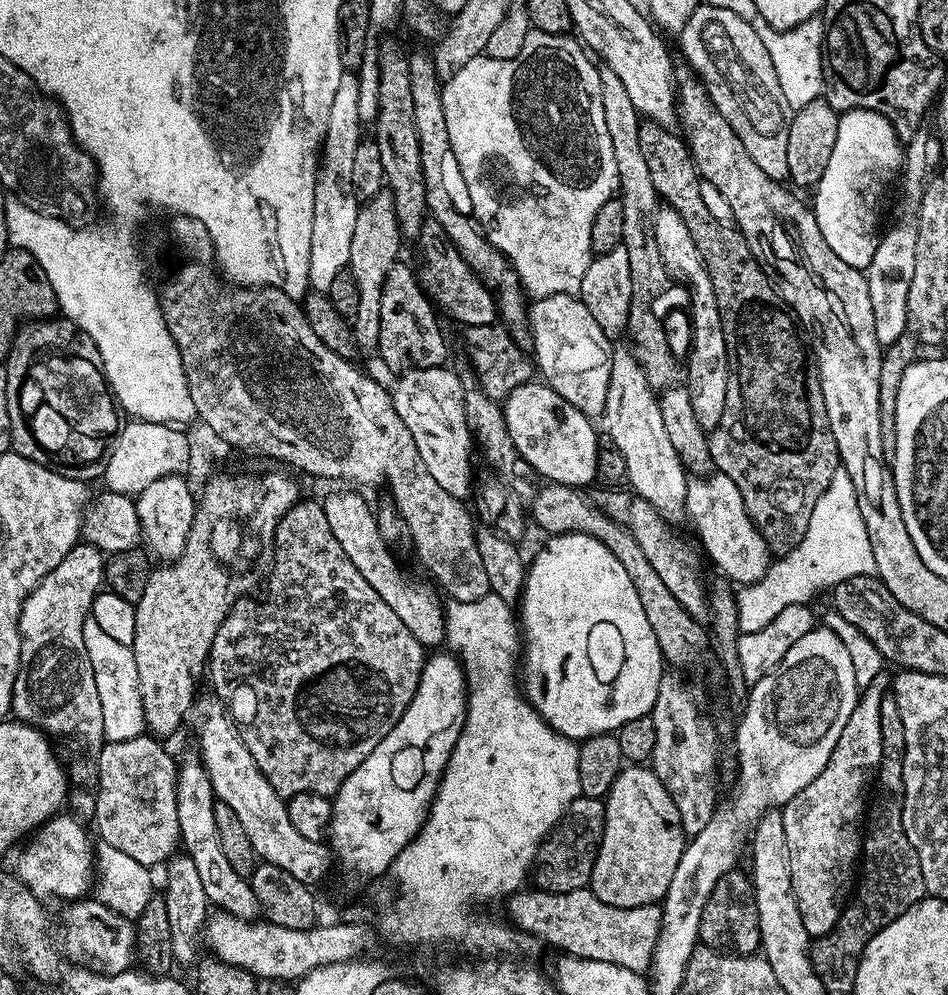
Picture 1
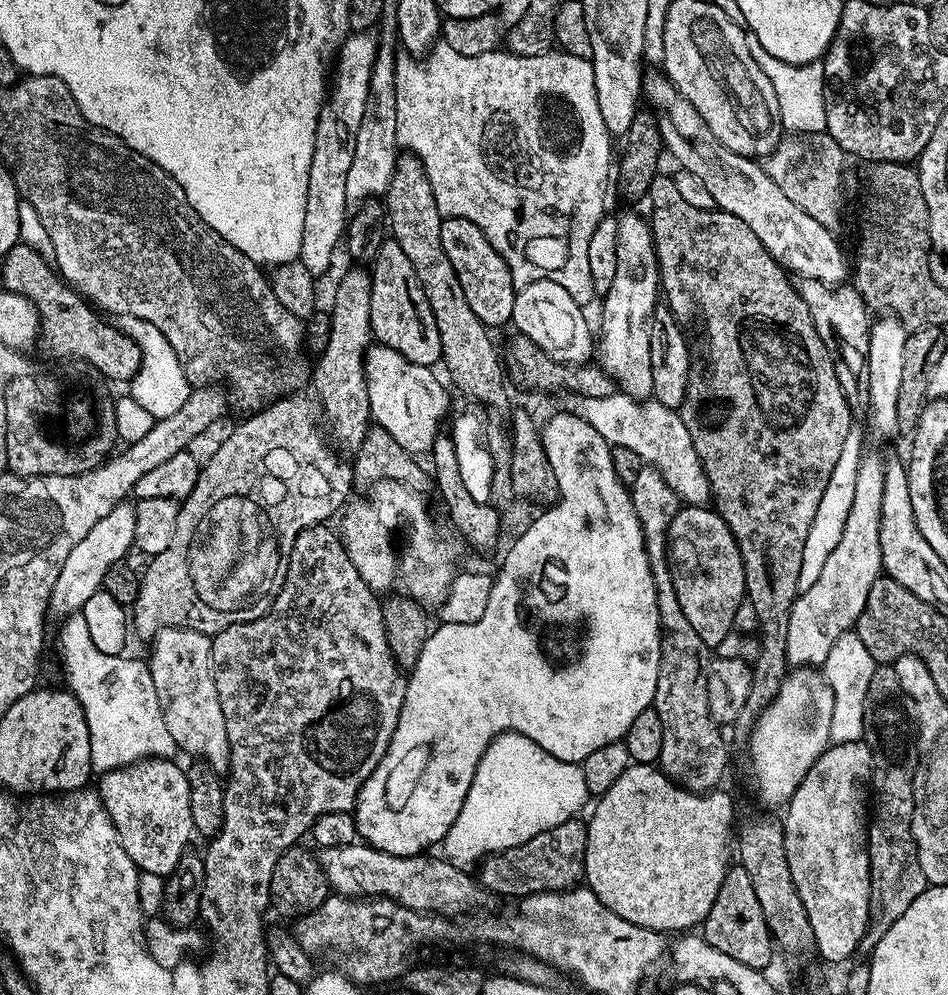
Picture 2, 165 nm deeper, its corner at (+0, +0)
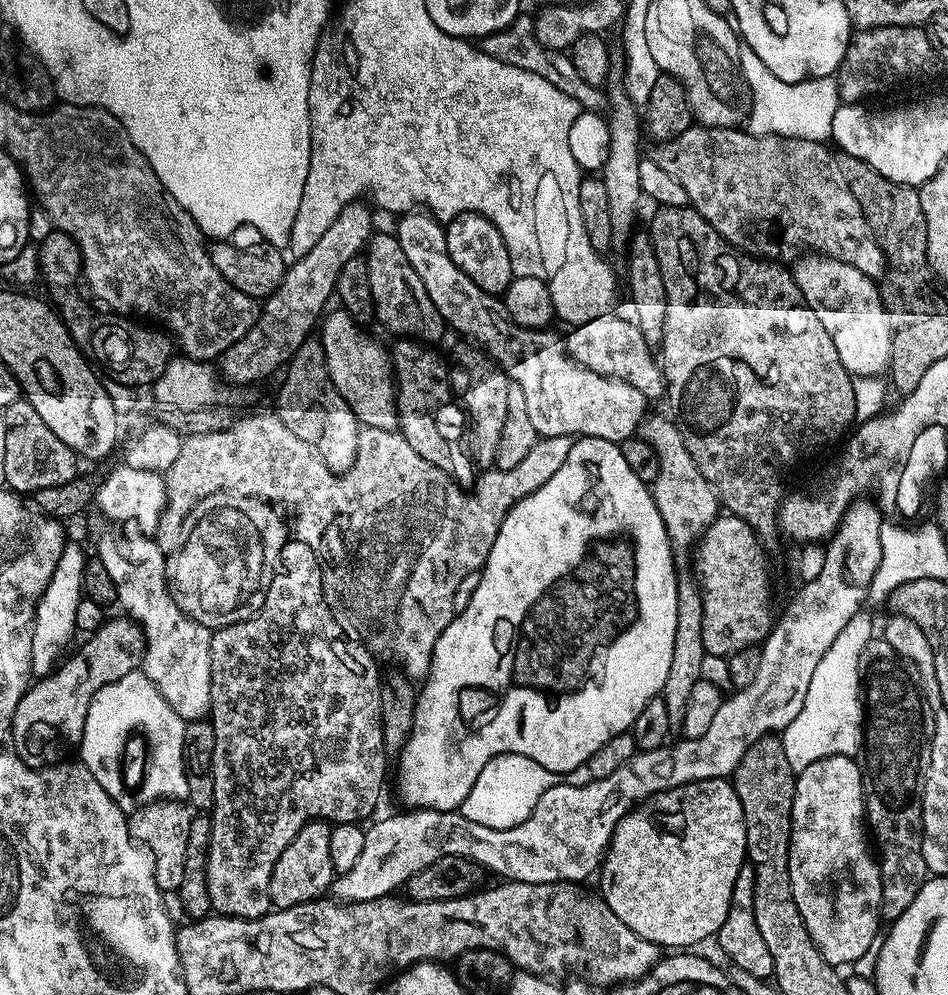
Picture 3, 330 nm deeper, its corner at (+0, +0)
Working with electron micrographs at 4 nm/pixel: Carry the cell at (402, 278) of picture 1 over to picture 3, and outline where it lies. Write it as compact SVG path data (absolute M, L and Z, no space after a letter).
M377 231L366 245L366 259L378 324L380 320L381 326L389 328L396 338L421 342L442 339L446 333L444 319L438 314L434 302L430 302L430 294L426 294L426 286L422 286L422 278L418 278L414 266L410 266L406 254L402 254L402 246L398 246L395 235L391 231Z

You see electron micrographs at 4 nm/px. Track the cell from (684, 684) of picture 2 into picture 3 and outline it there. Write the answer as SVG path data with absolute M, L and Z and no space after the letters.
M651 416L641 420L638 436L653 447L658 458L657 478L650 487L658 514L662 514L662 522L666 526L676 571L678 630L674 630L674 658L670 658L670 674L666 674L662 698L666 702L666 710L670 710L670 722L679 726L684 721L690 690L694 690L701 679L702 658L706 655L702 642L702 594L694 567L694 546L721 515L722 505L710 482L702 478L702 470L694 466L694 458L690 458L690 450L675 423L669 417L667 420L664 416Z

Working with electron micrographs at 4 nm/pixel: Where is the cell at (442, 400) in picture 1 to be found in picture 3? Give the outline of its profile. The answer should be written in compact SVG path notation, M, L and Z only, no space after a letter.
M329 311L323 317L320 336L318 332L318 343L324 350L324 359L328 365L328 377L363 427L393 430L397 427L396 389L389 353L378 341L359 336L361 325L347 312L335 311Z

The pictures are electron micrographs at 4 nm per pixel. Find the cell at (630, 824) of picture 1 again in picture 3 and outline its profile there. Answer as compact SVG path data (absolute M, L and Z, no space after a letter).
M731 779L723 780L695 780L689 784L683 784L677 788L671 788L665 792L659 792L657 796L644 801L643 804L628 812L618 822L614 830L612 840L608 843L608 851L604 853L604 862L600 865L598 881L600 880L599 895L646 942L654 942L661 950L688 950L691 944L700 944L703 940L708 940L717 935L726 922L726 914L730 910L730 894L734 894L734 882L738 878L738 870L746 862L748 851L746 850L746 826L744 825L744 815L742 814L742 802L738 802L736 789L732 787Z

